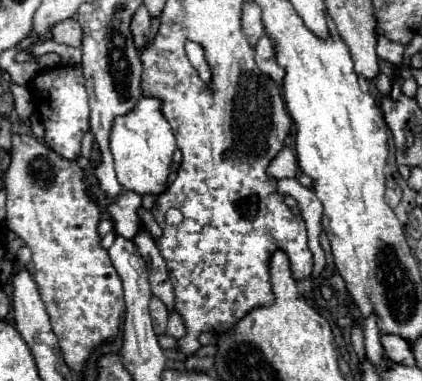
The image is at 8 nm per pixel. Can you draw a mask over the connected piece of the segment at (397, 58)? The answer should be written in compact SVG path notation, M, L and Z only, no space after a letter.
M384 35L378 37L378 57L380 57L380 59L398 65L398 63L402 63L402 55L404 55L404 45L402 45L402 43L390 41L390 39L384 37Z

